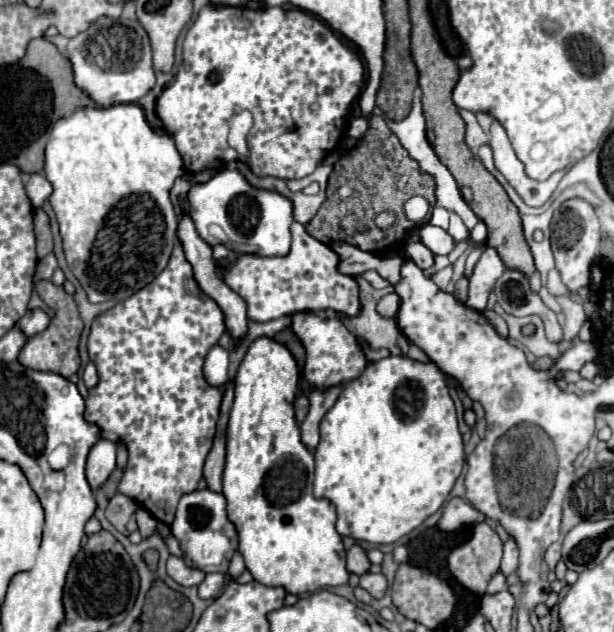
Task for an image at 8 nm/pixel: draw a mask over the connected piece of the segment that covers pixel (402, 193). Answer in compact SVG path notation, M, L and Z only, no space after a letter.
M381 116L369 118L369 128L361 138L361 142L363 146L353 148L335 164L329 176L327 200L323 202L315 218L305 228L313 238L325 244L329 244L331 240L341 240L373 254L385 254L393 250L397 254L403 254L407 234L429 220L429 216L423 222L407 220L403 212L403 204L411 196L419 194L419 196L425 196L427 202L433 206L435 180L431 178L431 174L423 174L419 170L419 164L407 154L403 146L391 146L391 142L397 142L397 144L401 142L387 128Z

